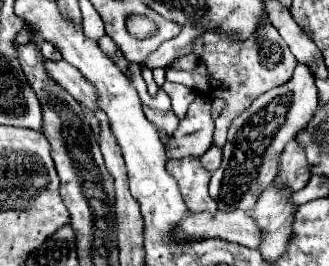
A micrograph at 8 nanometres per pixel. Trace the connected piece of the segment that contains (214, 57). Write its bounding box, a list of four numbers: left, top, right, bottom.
[166,19,296,147]

